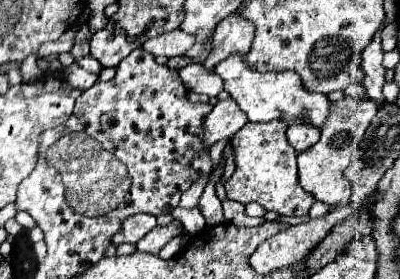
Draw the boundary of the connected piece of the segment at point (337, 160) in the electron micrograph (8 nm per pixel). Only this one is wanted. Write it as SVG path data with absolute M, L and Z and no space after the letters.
M345 97L331 105L331 115L329 115L327 123L321 127L321 139L311 149L299 153L299 157L297 157L299 183L317 201L323 201L333 207L347 203L347 199L351 195L351 183L347 183L345 169L351 163L351 153L353 153L355 145L361 141L365 129L369 127L369 123L377 115L377 111L379 111L379 105L375 105L371 99Z

